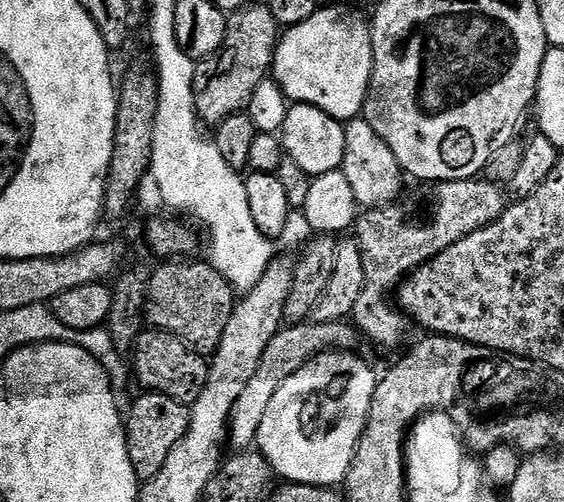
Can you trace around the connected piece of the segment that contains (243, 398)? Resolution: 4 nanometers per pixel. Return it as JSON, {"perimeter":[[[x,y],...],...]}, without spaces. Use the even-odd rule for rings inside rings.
{"perimeter":[[[347,321],[343,322],[301,322],[299,324],[285,325],[266,344],[266,352],[262,352],[262,360],[258,364],[258,372],[250,376],[250,382],[246,384],[238,400],[234,400],[232,414],[228,417],[227,441],[232,441],[231,449],[253,449],[258,428],[262,424],[262,416],[274,396],[274,392],[287,378],[292,376],[298,368],[302,368],[305,362],[309,362],[317,354],[329,352],[352,352],[357,348],[358,334]]]}

